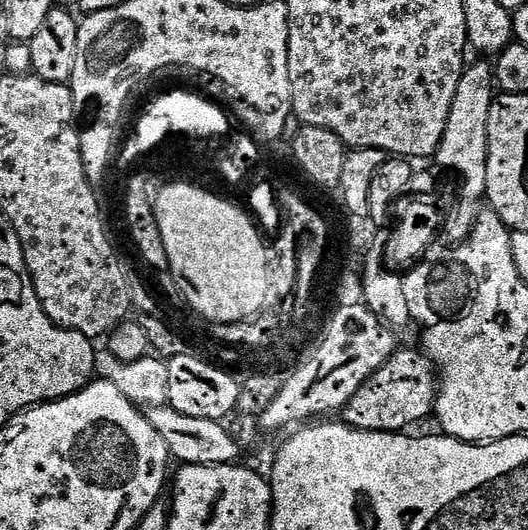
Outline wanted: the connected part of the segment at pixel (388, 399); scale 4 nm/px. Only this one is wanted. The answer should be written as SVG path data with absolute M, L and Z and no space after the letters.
M399 349L355 393L341 411L341 417L359 431L401 433L434 412L437 391L437 373L432 361L420 350Z

